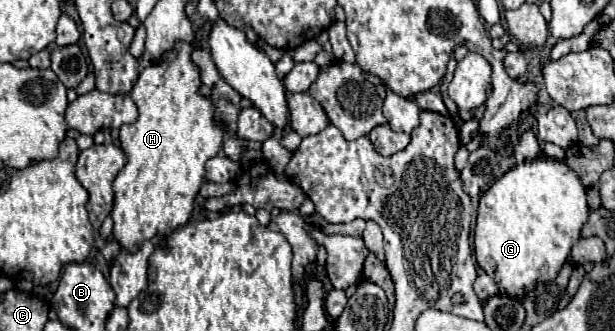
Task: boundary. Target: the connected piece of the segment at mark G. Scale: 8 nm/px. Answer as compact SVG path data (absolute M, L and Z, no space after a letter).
M549 157L527 159L525 163L509 169L499 177L481 197L477 209L475 225L475 257L479 267L497 281L509 297L523 297L539 281L553 281L571 253L573 243L579 239L579 231L589 217L585 187L581 185L579 175L569 169L563 161L553 161Z

